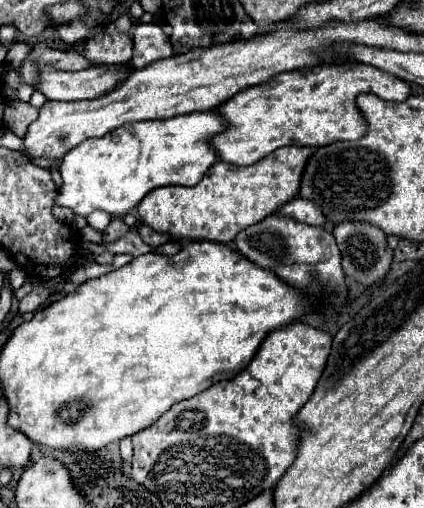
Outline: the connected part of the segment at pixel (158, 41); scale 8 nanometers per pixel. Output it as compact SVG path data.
M138 24L132 40L134 40L132 64L136 68L144 68L156 60L172 56L172 42L156 24Z

